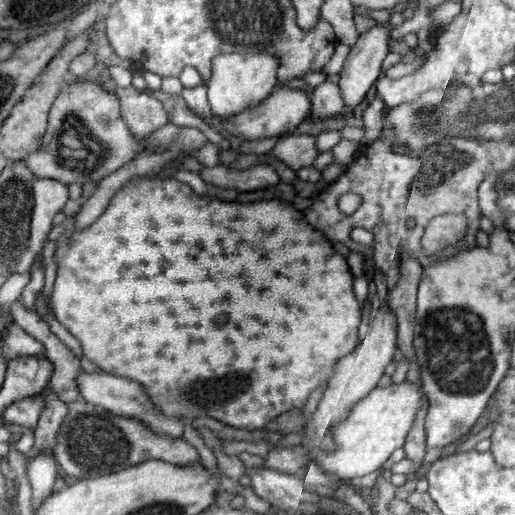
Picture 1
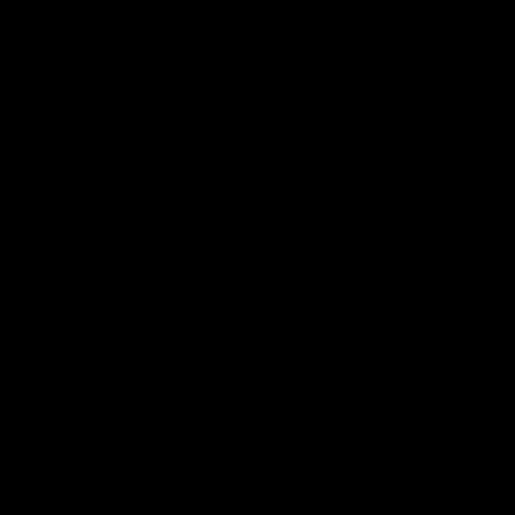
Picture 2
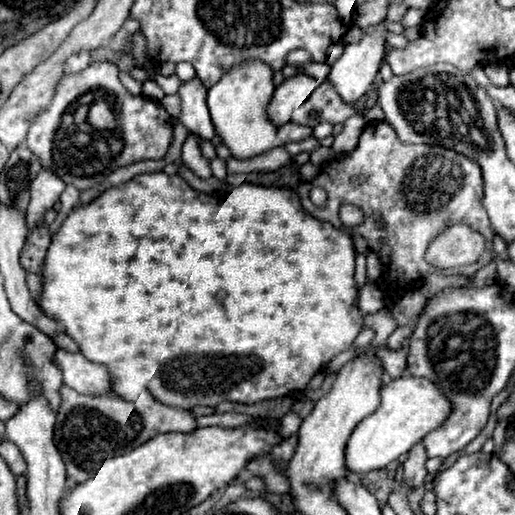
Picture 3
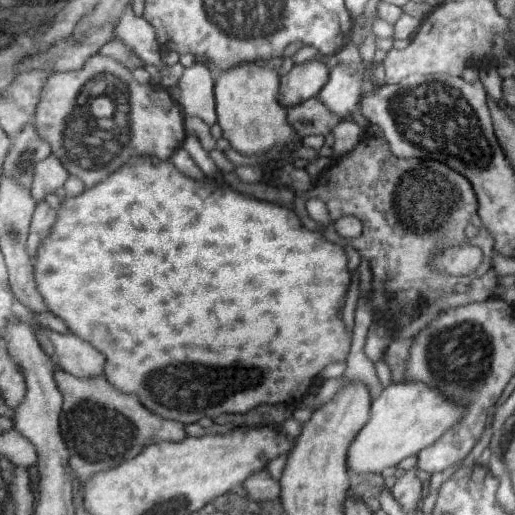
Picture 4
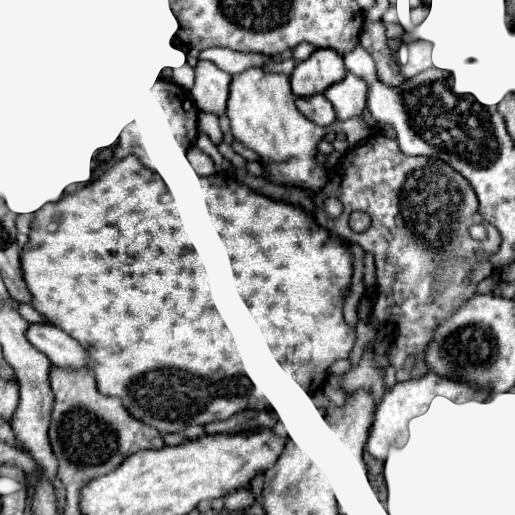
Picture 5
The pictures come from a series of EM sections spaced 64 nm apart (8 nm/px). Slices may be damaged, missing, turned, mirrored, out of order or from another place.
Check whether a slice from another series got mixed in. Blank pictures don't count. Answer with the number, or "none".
none

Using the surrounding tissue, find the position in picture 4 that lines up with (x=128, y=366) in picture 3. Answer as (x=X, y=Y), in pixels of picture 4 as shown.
(x=133, y=357)

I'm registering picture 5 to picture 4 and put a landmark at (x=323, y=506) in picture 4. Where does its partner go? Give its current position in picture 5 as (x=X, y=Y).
(x=306, y=514)

